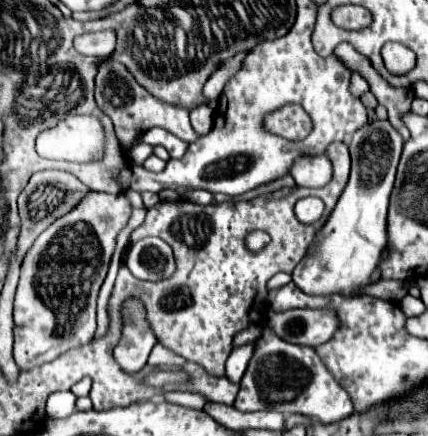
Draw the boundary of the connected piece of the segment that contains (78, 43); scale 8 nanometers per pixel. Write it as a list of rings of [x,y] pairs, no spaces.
[[[113,30],[89,32],[89,34],[81,34],[75,38],[75,50],[79,54],[87,54],[87,56],[107,56],[107,54],[111,54],[115,40],[117,40],[117,36]]]

